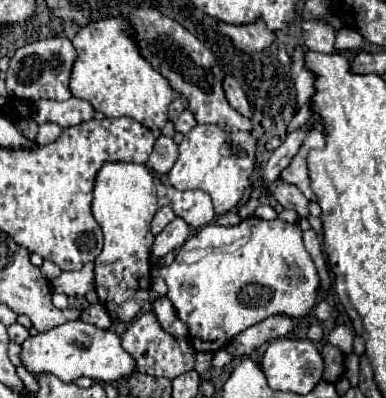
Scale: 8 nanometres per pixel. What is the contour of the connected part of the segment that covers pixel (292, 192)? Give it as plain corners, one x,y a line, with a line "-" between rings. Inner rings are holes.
278,179
272,195
284,209
294,209
300,217
308,215
308,199
304,199
304,195
300,195
300,191
292,187
292,183
284,183
282,179

